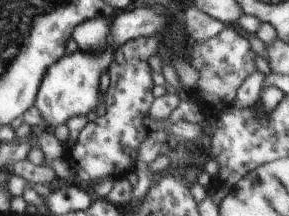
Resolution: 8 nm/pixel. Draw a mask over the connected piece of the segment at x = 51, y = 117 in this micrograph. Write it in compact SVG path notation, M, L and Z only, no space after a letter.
M111 41L102 54L88 54L78 49L65 58L59 60L53 67L50 67L49 74L46 75L42 83L41 91L38 95L37 108L39 109L46 127L62 126L68 120L80 116L80 114L90 114L100 105L100 78L103 74L111 74L110 68L116 60L116 52Z

